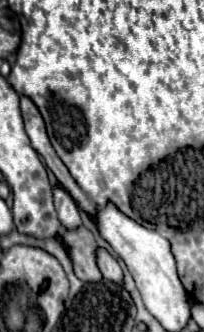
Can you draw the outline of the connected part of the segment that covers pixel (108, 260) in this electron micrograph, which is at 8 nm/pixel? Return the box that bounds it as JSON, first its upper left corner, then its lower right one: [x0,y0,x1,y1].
[97,248,123,286]

